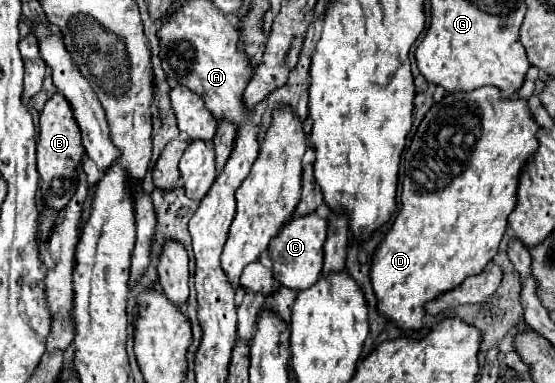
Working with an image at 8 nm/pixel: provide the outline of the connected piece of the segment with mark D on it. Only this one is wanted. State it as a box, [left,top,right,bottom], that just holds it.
[371,86,539,330]

